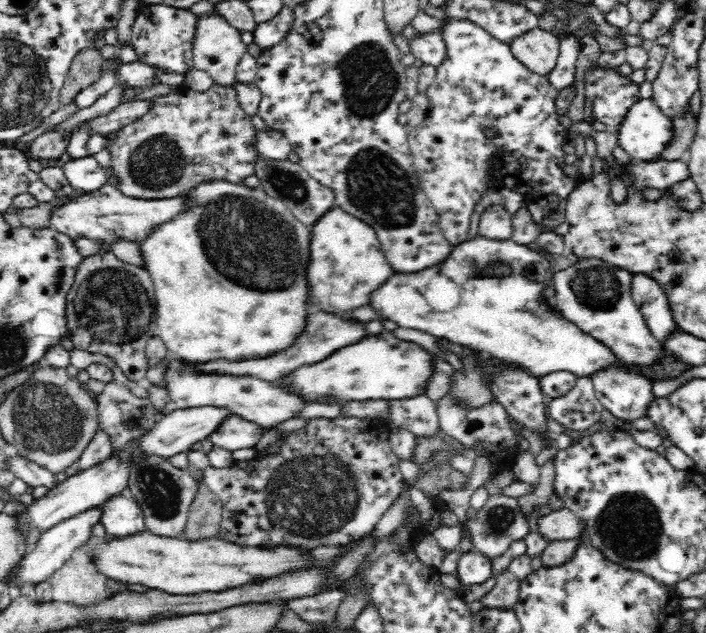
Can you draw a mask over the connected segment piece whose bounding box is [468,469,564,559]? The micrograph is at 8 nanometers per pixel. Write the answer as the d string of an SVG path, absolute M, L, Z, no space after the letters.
M503 469L491 475L483 484L488 492L488 499L485 505L478 511L476 519L468 521L468 529L471 532L474 546L476 546L478 551L491 559L504 554L513 540L524 539L525 536L531 534L534 531L534 526L539 528L539 521L542 518L564 508L562 497L560 497L553 484L552 496L547 503L537 504L533 506L530 514L525 514L518 497L508 496L503 492L515 480L514 472L509 469Z

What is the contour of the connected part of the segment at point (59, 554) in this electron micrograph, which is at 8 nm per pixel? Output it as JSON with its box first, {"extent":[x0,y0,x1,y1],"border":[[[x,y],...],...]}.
{"extent":[3,507,100,590],"border":[[[99,507],[87,510],[83,514],[74,516],[65,522],[55,525],[50,530],[41,534],[37,546],[31,552],[25,554],[16,564],[15,567],[7,574],[3,583],[10,589],[18,588],[22,590],[24,586],[31,584],[36,585],[42,580],[46,580],[55,571],[58,570],[65,560],[78,548],[88,544],[90,540],[91,528],[94,524],[100,522]]]}

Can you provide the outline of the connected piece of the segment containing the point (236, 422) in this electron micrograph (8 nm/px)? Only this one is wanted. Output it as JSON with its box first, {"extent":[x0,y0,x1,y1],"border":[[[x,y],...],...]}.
{"extent":[208,415,265,452],"border":[[[235,415],[208,438],[215,446],[232,452],[246,448],[255,449],[264,433],[265,429],[262,426]]]}

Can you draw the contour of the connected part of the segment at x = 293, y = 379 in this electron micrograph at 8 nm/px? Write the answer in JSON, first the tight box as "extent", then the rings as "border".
{"extent":[280,331,434,402],"border":[[[388,331],[364,336],[358,342],[335,350],[320,362],[300,366],[280,379],[284,390],[313,402],[324,395],[334,395],[342,401],[374,401],[408,399],[428,395],[434,374],[434,355],[424,346],[398,339]]]}

